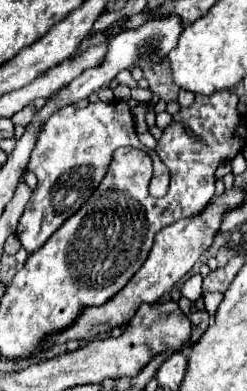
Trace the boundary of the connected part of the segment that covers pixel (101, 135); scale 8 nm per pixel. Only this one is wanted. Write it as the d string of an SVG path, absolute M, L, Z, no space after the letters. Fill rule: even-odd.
M98 100L90 102L86 108L70 104L70 108L62 108L62 112L50 116L28 162L28 170L36 174L38 184L18 222L18 238L30 254L44 246L44 242L92 196L106 176L114 150L120 146L144 148L138 140L130 106L122 100L108 104Z

